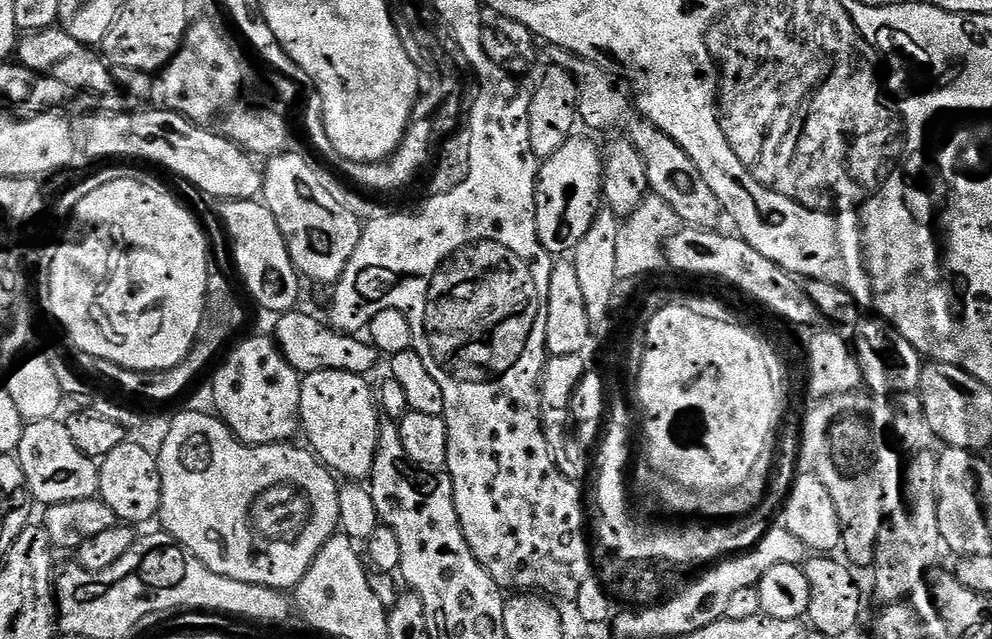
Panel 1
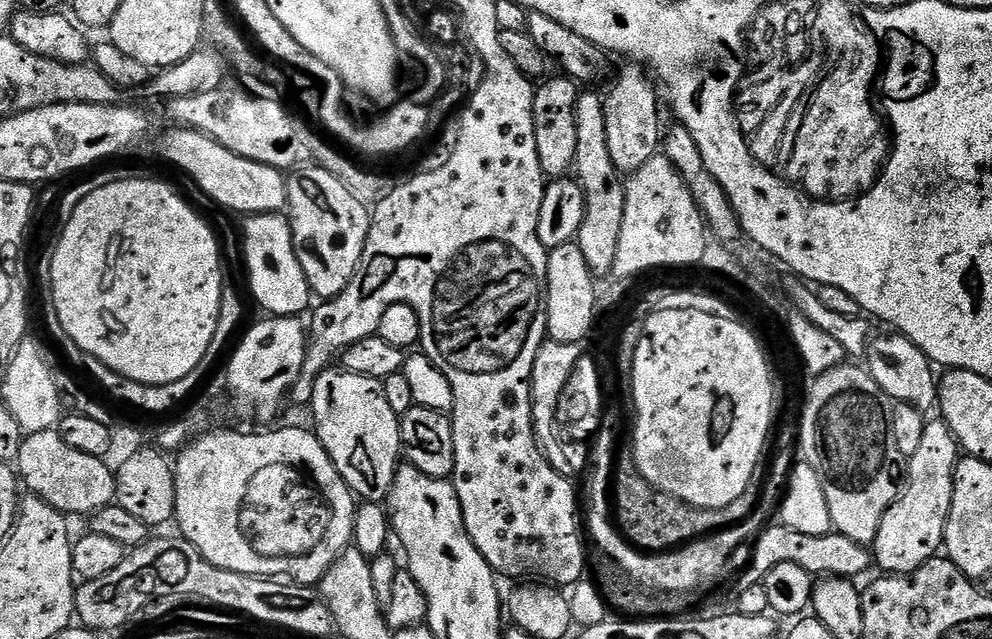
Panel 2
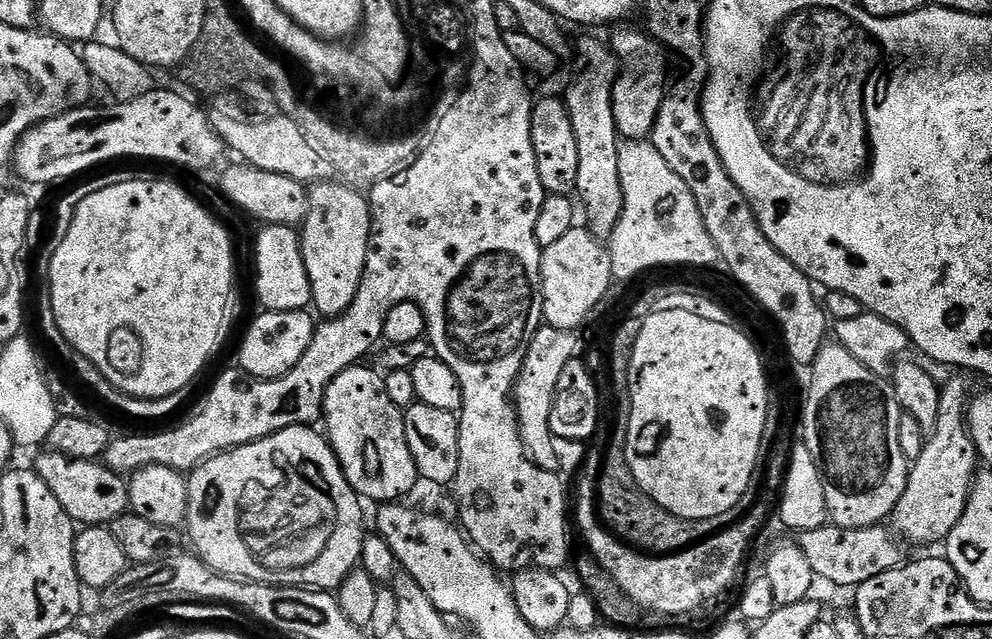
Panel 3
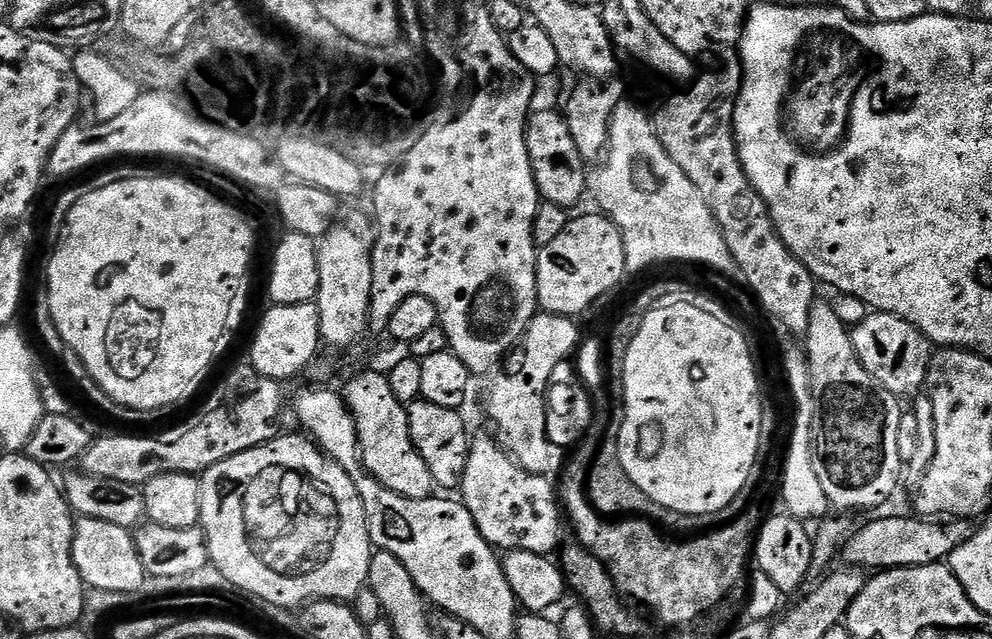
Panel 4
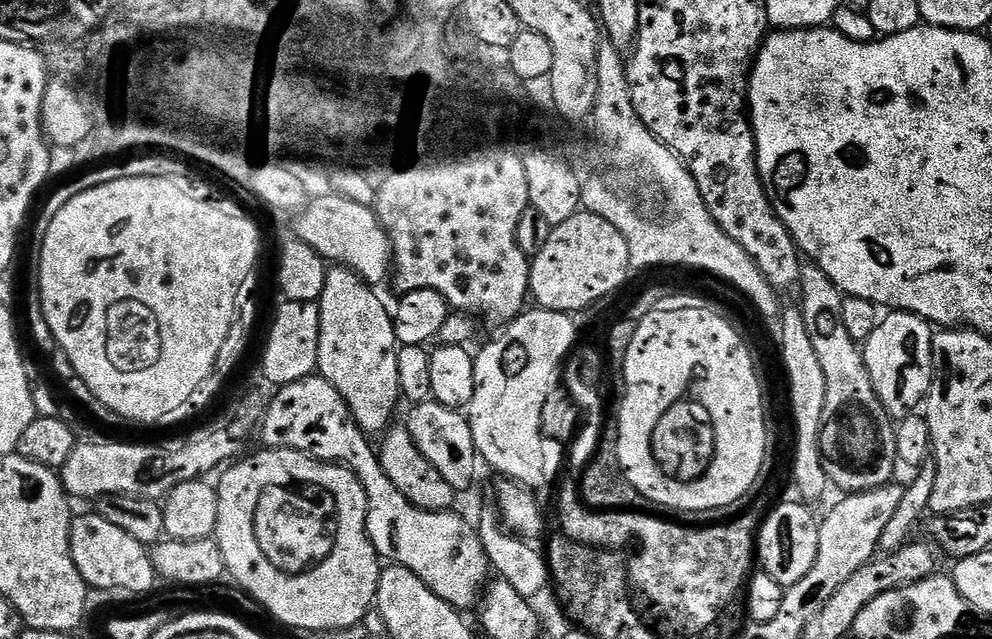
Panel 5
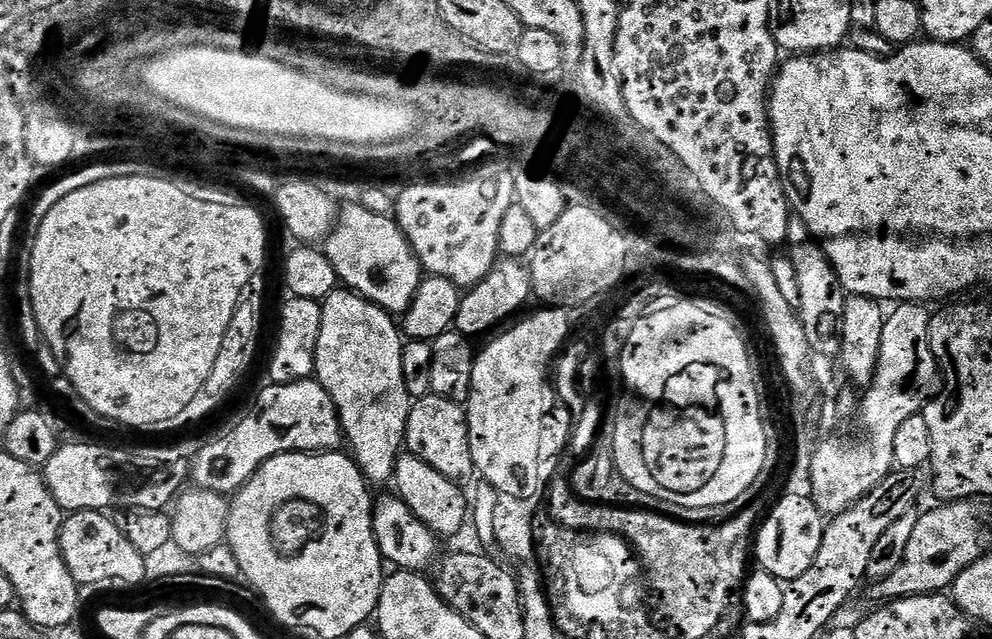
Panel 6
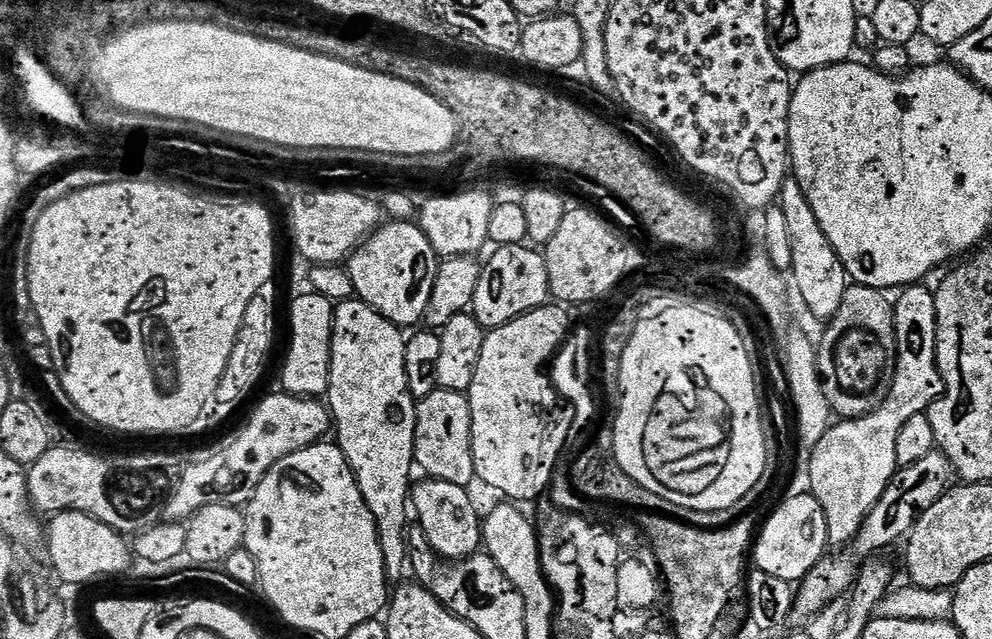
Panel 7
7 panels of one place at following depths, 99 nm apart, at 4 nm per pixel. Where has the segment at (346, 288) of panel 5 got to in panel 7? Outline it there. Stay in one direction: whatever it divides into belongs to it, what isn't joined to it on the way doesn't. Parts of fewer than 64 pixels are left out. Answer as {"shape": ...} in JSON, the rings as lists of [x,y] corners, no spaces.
{"shape":[[[353,298],[339,301],[335,305],[326,403],[332,414],[335,443],[352,468],[358,490],[362,490],[362,498],[366,506],[370,506],[370,514],[374,514],[382,546],[384,570],[392,582],[401,579],[399,576],[406,572],[406,565],[409,563],[407,531],[410,527],[410,489],[414,484],[414,430],[418,402],[410,394],[410,386],[406,382],[405,343],[405,333],[364,300]]]}

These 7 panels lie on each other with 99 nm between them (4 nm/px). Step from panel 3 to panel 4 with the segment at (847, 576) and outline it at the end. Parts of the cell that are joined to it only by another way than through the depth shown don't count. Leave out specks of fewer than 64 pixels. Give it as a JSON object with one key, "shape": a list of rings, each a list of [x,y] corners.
{"shape":[[[884,516],[864,525],[860,532],[853,531],[842,549],[842,560],[848,566],[861,569],[887,570],[889,568],[913,568],[947,561],[958,546],[972,537],[974,524],[968,518],[952,518],[947,522],[933,522],[928,518],[909,516]]]}

